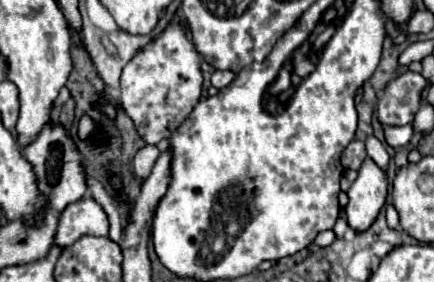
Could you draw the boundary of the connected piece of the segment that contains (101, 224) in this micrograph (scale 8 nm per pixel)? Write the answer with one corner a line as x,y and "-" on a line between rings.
90,196
80,198
78,202
70,204
64,214
60,216
58,234
54,245
70,246
80,236
108,236
108,216
104,208

